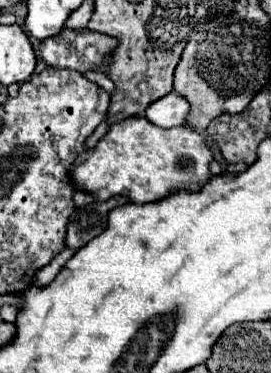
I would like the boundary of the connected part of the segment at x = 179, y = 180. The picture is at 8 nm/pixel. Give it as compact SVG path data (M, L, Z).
M135 116L111 124L97 146L87 148L83 162L73 168L71 180L77 190L89 192L95 200L107 200L119 194L129 198L129 202L143 204L153 202L153 198L165 198L173 190L201 190L211 178L211 160L213 154L199 132L187 126L165 130L147 118Z

